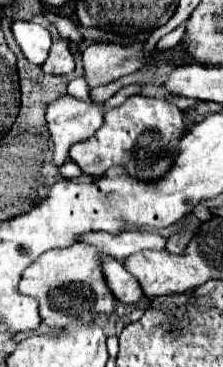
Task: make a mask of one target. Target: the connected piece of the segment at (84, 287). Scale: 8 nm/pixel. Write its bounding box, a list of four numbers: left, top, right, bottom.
[20,243,118,331]

